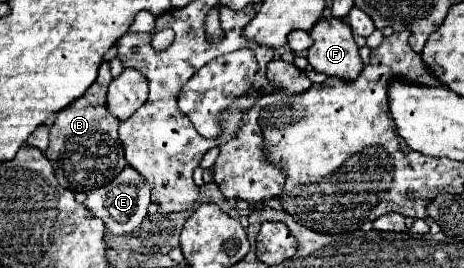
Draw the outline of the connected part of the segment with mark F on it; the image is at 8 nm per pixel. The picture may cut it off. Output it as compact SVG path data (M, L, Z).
M322 19L310 31L314 45L308 49L308 63L314 71L340 77L346 81L354 81L364 69L358 45L354 43L354 35L350 25L342 19Z

